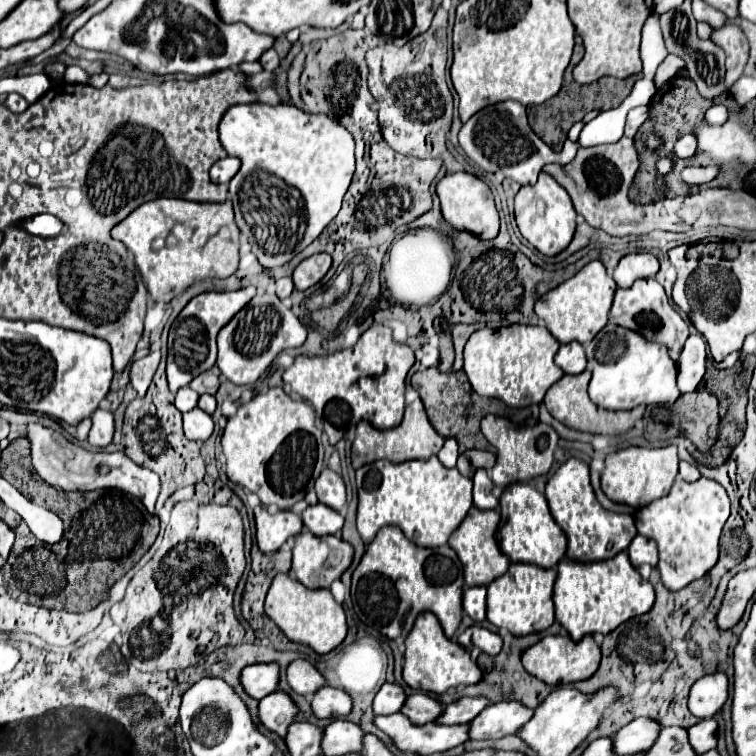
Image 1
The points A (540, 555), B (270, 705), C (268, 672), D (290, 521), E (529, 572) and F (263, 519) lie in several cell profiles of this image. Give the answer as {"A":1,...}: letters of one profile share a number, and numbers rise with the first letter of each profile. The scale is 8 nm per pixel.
{"A":1,"B":2,"C":3,"D":4,"E":5,"F":4}

